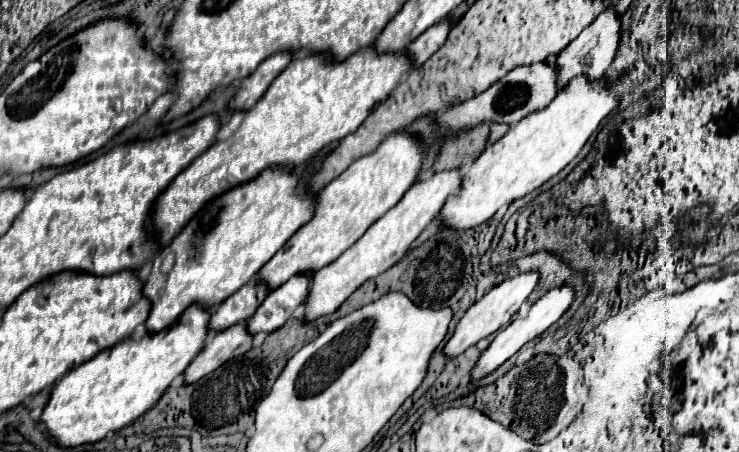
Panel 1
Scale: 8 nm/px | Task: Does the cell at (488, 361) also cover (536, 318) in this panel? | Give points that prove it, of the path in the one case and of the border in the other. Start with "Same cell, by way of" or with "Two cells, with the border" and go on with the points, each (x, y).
Same cell, by way of (512, 342)

